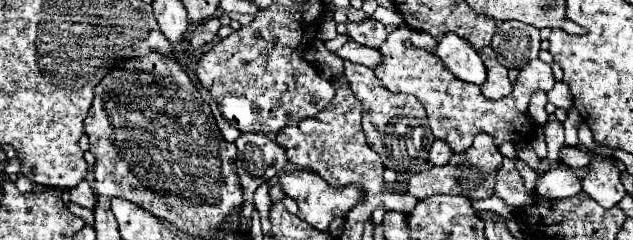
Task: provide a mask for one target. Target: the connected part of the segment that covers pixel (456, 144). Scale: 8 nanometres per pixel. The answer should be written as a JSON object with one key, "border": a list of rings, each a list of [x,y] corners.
{"border":[[[399,24],[399,28],[391,32],[389,38],[383,42],[383,46],[379,48],[383,54],[383,64],[375,70],[375,74],[381,78],[389,92],[413,94],[423,104],[435,138],[447,140],[453,152],[465,152],[473,144],[473,136],[477,136],[479,132],[491,134],[497,140],[497,146],[501,146],[503,140],[511,140],[515,144],[531,140],[537,126],[527,114],[527,106],[535,90],[547,92],[555,86],[549,64],[541,62],[539,58],[531,60],[519,72],[519,78],[509,96],[497,101],[489,100],[479,92],[477,84],[457,80],[457,76],[453,76],[453,72],[449,72],[445,64],[441,64],[441,60],[437,60],[437,56],[433,56],[431,52],[419,48],[405,48],[407,30],[409,28],[405,24]]]}

